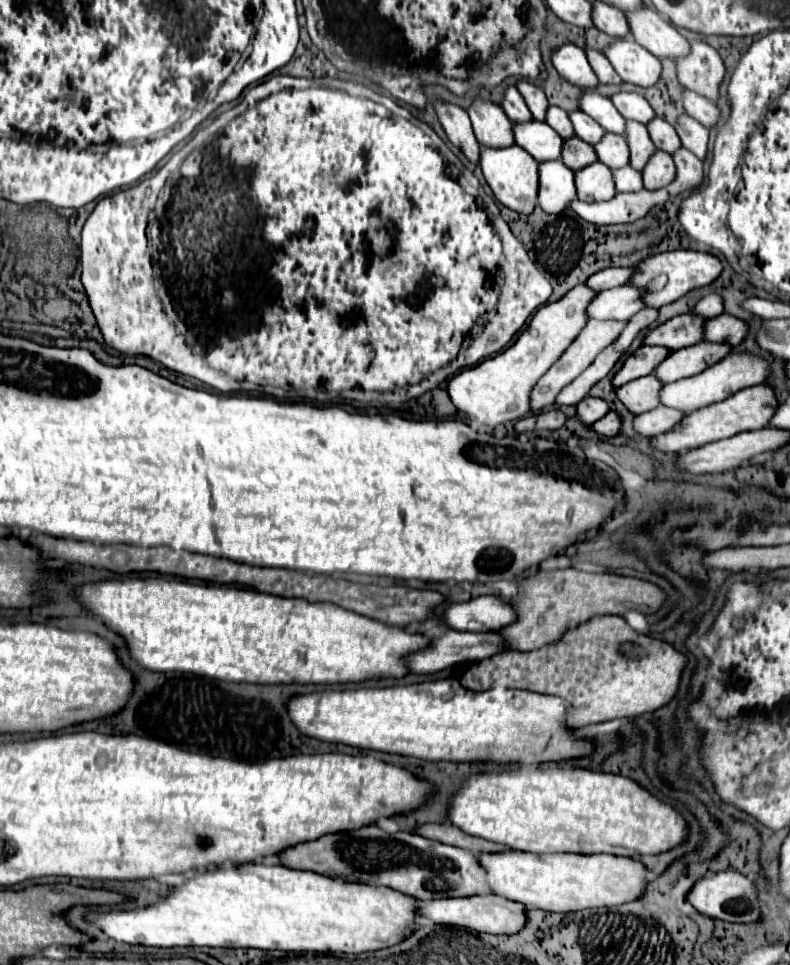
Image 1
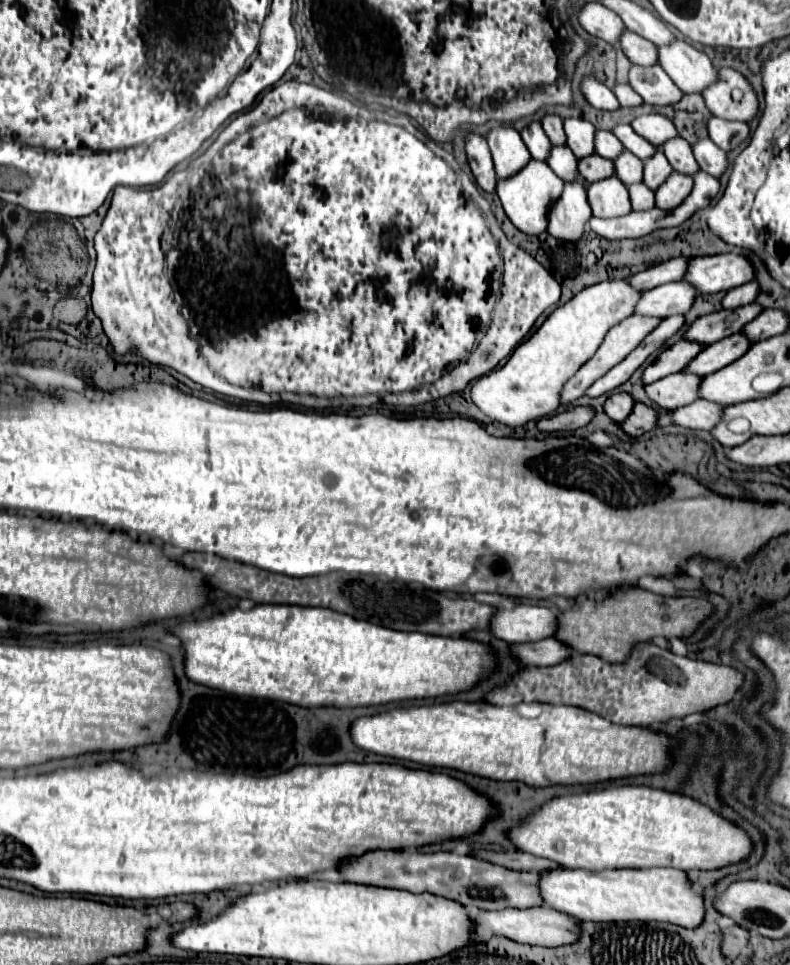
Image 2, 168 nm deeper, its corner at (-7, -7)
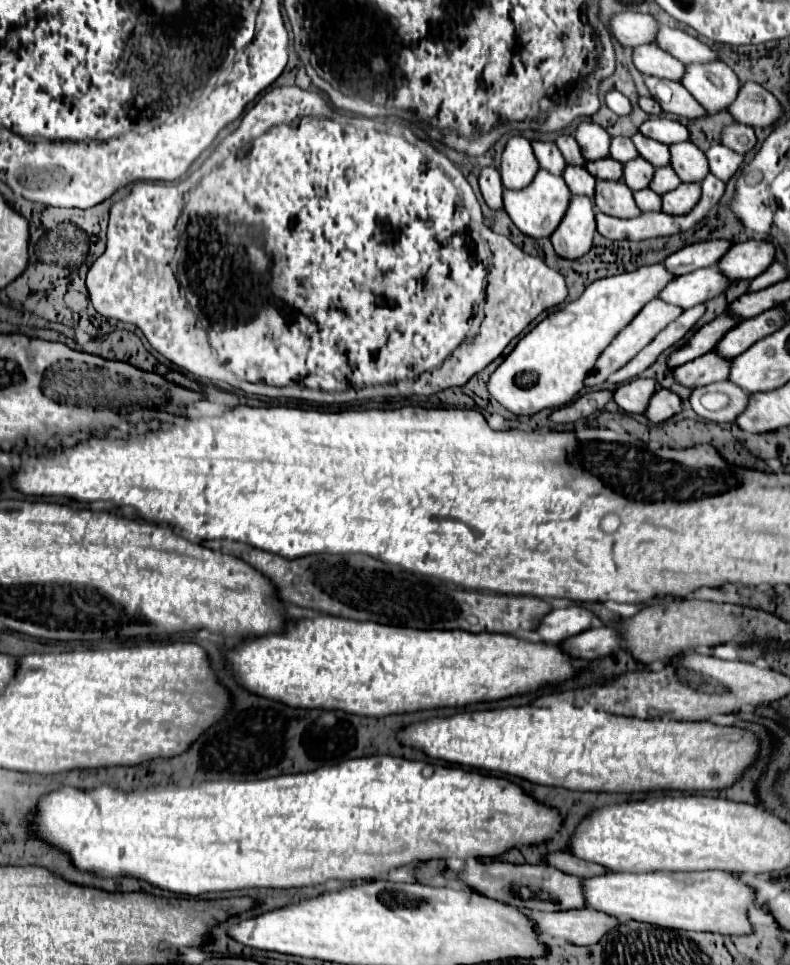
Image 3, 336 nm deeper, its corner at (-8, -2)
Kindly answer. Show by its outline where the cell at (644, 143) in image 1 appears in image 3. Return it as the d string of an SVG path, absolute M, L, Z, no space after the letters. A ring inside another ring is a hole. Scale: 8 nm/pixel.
M660 166L660 168L656 168L656 172L654 172L654 178L652 178L652 182L650 182L650 188L652 188L656 194L664 194L664 192L674 190L678 184L680 184L680 178L678 178L676 172L672 170L672 166Z

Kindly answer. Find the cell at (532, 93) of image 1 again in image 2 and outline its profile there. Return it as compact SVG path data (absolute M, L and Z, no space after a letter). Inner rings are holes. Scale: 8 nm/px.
M547 113L541 121L551 145L565 145L567 137L565 137L565 131L563 131L563 121L555 115L555 113Z

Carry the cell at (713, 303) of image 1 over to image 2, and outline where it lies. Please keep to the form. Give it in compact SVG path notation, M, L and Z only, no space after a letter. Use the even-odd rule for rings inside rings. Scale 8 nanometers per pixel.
M757 281L745 283L745 285L737 287L737 289L731 289L731 291L725 295L723 307L725 307L725 309L735 309L735 307L753 303L757 295L759 295L759 283L757 283Z

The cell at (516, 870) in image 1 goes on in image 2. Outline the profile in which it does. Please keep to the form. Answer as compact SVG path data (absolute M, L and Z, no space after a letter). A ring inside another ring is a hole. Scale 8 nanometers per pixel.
M557 869L541 875L541 895L547 907L565 911L573 919L581 921L665 921L695 929L705 919L703 893L695 891L687 873L679 869L607 869L607 871Z

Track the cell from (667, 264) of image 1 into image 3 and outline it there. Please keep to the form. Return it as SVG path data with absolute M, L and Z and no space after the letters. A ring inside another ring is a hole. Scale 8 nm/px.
M748 240L732 244L718 262L720 274L728 280L752 280L762 274L774 260L774 246L770 242Z

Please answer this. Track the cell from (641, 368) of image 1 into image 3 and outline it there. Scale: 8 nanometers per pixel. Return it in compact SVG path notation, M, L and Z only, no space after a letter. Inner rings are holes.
M722 314L716 320L704 324L700 330L696 330L686 340L684 346L670 352L668 362L666 362L668 368L678 368L678 366L682 366L682 364L686 364L686 362L690 362L690 360L694 360L698 356L708 354L732 326L736 326L736 318L726 316L726 314Z

